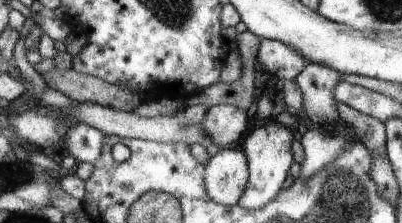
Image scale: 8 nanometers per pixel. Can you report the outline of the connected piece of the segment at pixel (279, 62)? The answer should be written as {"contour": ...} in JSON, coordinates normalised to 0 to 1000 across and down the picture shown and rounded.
{"contour":[[[652,175],[639,229],[639,269],[649,327],[709,363],[734,354],[759,291],[769,287],[706,188],[674,175]]]}

